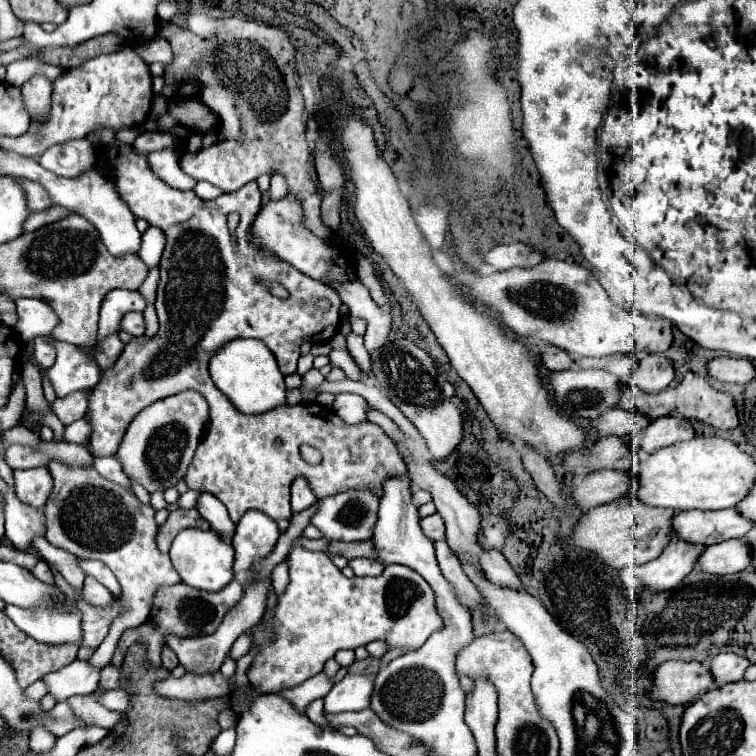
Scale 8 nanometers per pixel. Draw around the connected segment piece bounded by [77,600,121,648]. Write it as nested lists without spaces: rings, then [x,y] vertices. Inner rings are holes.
[[[79,600],[77,608],[81,608],[81,616],[83,616],[83,608],[87,610],[87,614],[81,618],[83,644],[89,646],[89,648],[97,648],[105,640],[105,636],[109,632],[109,624],[121,612],[121,600],[117,600],[115,606],[111,606],[107,610],[95,608],[95,606],[87,604],[85,600]]]

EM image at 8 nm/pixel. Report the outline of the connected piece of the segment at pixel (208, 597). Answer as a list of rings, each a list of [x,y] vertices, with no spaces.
[[[231,580],[225,588],[221,588],[219,592],[203,592],[199,588],[191,588],[185,582],[173,584],[173,586],[161,586],[155,592],[153,598],[153,606],[151,606],[151,616],[145,624],[137,626],[137,628],[129,628],[123,632],[123,636],[117,642],[115,654],[111,658],[111,662],[123,662],[125,650],[137,642],[143,640],[147,644],[147,658],[149,662],[153,662],[155,666],[161,664],[161,650],[165,644],[167,636],[179,636],[179,638],[191,638],[191,636],[207,636],[213,634],[219,624],[223,622],[223,616],[239,602],[239,598],[243,596],[243,586],[237,580]]]

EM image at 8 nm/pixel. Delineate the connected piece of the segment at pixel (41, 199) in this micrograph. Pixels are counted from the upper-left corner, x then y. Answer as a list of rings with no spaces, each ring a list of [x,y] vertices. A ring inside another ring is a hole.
[[[15,178],[17,184],[23,188],[25,192],[25,198],[27,198],[27,208],[31,212],[39,212],[39,210],[45,210],[51,206],[51,200],[47,196],[47,190],[41,186],[41,184],[35,184],[27,178]]]

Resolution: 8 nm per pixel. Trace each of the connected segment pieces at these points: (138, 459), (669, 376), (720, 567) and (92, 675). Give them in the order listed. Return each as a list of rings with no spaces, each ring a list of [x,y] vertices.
[[[181,392],[141,410],[133,422],[129,424],[121,446],[115,454],[119,458],[123,472],[139,482],[147,492],[165,492],[167,488],[175,486],[187,472],[195,448],[203,438],[205,426],[209,420],[209,406],[199,396],[199,392]]]
[[[647,354],[637,360],[637,366],[633,368],[629,386],[647,392],[647,394],[657,394],[669,386],[673,380],[673,364],[665,356],[659,354]]]
[[[723,540],[705,548],[697,560],[697,568],[705,574],[727,576],[751,566],[751,550],[739,540]]]
[[[73,660],[65,668],[43,676],[41,680],[47,684],[47,694],[55,698],[55,702],[63,702],[71,696],[83,696],[97,690],[99,672],[89,662]]]

